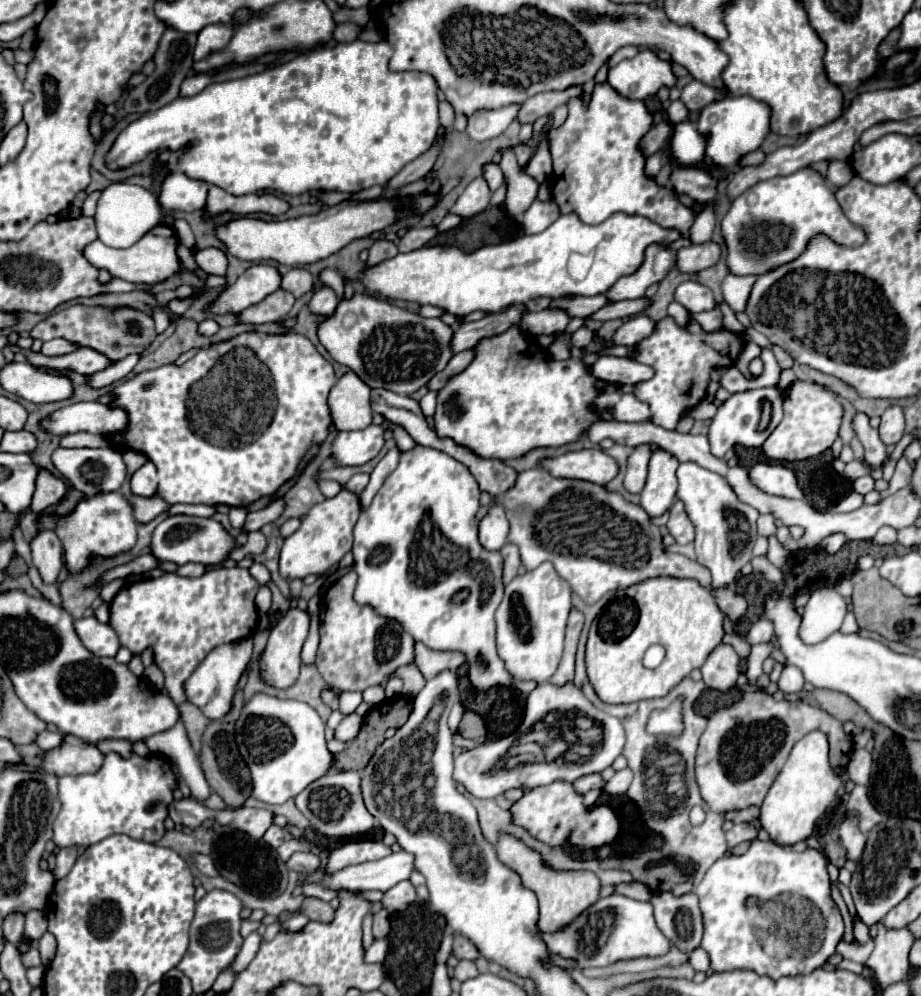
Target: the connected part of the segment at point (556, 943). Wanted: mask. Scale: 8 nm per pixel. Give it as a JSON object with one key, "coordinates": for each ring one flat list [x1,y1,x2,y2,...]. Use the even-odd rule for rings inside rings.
{"coordinates":[[610,895,598,899,584,913,580,913,570,925,554,933,542,933,548,949,562,959,572,959,576,967,604,967,620,959,656,957,664,955,672,943,660,933,654,921,652,903,634,901,624,895]]}

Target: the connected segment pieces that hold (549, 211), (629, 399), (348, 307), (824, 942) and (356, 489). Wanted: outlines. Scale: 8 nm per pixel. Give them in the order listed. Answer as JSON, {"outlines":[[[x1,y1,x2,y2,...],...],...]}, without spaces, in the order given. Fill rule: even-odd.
{"outlines":[[[536,199,528,207,528,211,520,217,520,221,522,221,524,233,540,233,548,225,552,225,556,217,560,217,560,209,556,203,542,203,540,199]],[[622,393,620,399,616,401,616,405,612,405,608,411,610,411,612,419,616,419,616,421,628,421,628,423,650,421,648,405,636,401,636,397,632,397,632,393]],[[372,295,344,299,332,317,318,327,320,343,334,361,350,367,368,387,412,395,440,373,452,359,452,327,442,319,426,319]],[[756,839,744,855,728,855,718,859,708,869,706,877,694,889,694,893,700,899,700,909,704,915,702,949,708,951,714,971,752,969,758,975,768,975,772,979,784,975,812,973,814,969,822,967,828,961,828,957,836,953,836,945,844,937,844,921,830,895,826,857,818,849,808,847,806,851,796,853,782,849,772,841],[748,897,760,897,760,901,756,901,752,909,752,925,744,907]],[[358,473,358,475,354,475,354,477,346,483,346,489,352,491,352,493,356,493,356,495,360,495,362,489,368,485,368,479,370,479,370,475,366,475,366,473]]]}

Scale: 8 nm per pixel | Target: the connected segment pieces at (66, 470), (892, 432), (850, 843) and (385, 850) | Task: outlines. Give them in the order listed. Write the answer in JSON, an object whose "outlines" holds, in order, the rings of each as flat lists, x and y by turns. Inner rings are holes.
{"outlines":[[[112,447,102,449,56,449,52,453,52,463,60,471,60,475,74,485,80,493,92,497,98,495,98,491,118,491,122,483,126,481,126,465,122,461,122,453]],[[892,405,882,413,880,439,884,445,896,445,904,435,904,413,900,405]],[[850,817,838,825,838,837,846,849,846,857,858,863,862,857,862,851,866,847,866,835,858,829,854,817]],[[350,841,330,853,328,873,334,873,334,871,344,869,348,865,376,861,376,859,382,859,390,853,392,853,392,849,388,845,384,845,382,841]]]}

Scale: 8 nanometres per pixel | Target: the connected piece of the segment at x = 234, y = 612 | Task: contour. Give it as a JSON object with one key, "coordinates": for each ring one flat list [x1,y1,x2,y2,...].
{"coordinates":[[210,569,196,579,166,573,158,579,142,579,126,585,110,603,110,627,116,631,120,645,128,647,132,655,152,649,154,663,164,673,166,691,178,705,184,703,184,689,180,689,184,677,196,669,196,661,208,649,240,641,256,629,256,591,258,583,248,569]]}

